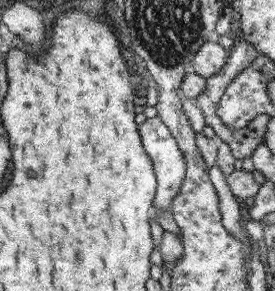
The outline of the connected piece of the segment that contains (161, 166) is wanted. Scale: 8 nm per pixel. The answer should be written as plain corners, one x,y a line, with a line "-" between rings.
147,118
141,124
141,142
157,172
157,200
153,208
171,212
173,200
183,182
183,174
187,174
183,152
161,118

